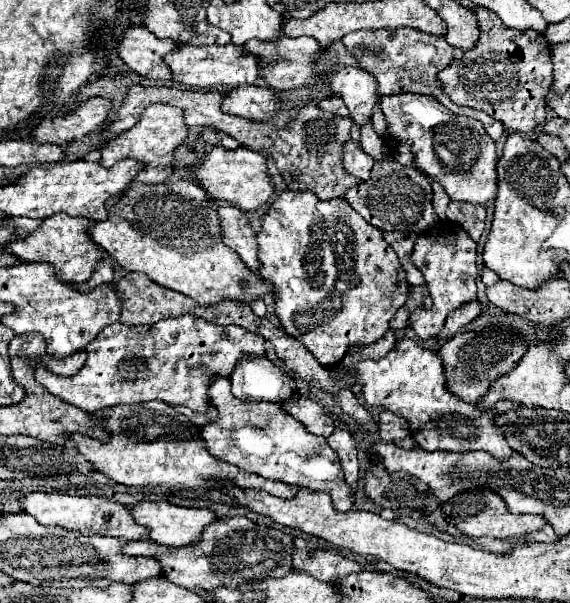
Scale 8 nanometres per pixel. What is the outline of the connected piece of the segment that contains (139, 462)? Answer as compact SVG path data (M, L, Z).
M160 400L112 406L106 410L94 412L94 418L106 418L108 426L108 442L100 442L82 434L68 436L68 444L78 448L78 452L94 466L94 470L110 476L114 482L136 488L196 488L196 486L212 486L212 480L236 482L240 488L266 490L278 498L292 498L296 494L296 486L288 486L282 482L266 480L256 474L250 474L238 466L232 466L224 460L212 458L206 452L204 442L198 438L198 430L186 416L176 412L172 406L166 406Z

